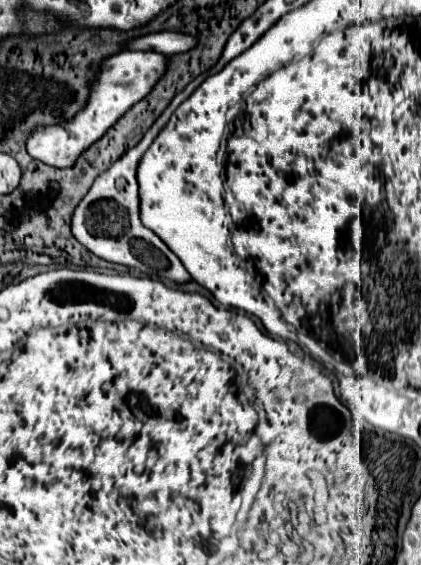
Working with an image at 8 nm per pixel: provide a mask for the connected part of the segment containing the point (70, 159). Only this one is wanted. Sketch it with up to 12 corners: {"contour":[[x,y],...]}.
{"contour":[[125,50],[101,62],[87,108],[39,128],[27,152],[77,158],[167,72],[167,56]]}

